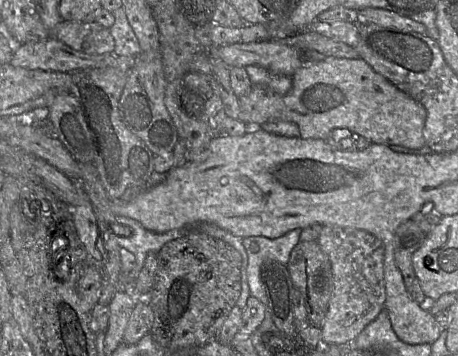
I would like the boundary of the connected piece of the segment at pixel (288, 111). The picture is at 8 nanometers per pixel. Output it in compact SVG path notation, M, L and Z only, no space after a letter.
M327 58L309 67L298 69L291 79L292 88L283 96L261 86L253 86L247 95L238 98L239 121L248 126L261 126L276 121L291 122L298 126L301 139L328 140L333 130L342 128L365 138L372 144L399 145L412 150L420 150L426 146L423 136L427 115L425 108L360 58Z

